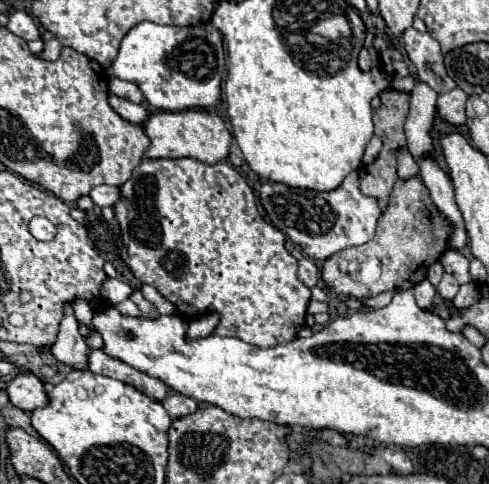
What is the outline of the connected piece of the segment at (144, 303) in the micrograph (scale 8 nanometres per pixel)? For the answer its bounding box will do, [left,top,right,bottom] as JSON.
[131,291,157,317]

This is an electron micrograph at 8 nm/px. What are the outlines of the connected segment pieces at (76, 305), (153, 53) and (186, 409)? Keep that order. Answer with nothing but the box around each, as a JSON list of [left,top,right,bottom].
[[73,299,93,327],[107,21,225,111],[163,393,199,417]]

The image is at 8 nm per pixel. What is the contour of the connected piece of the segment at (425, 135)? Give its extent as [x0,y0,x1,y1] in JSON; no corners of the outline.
[405,81,437,161]

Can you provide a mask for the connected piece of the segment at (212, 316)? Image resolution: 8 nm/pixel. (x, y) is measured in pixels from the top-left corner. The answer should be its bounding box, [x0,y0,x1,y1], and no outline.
[189,313,219,337]

